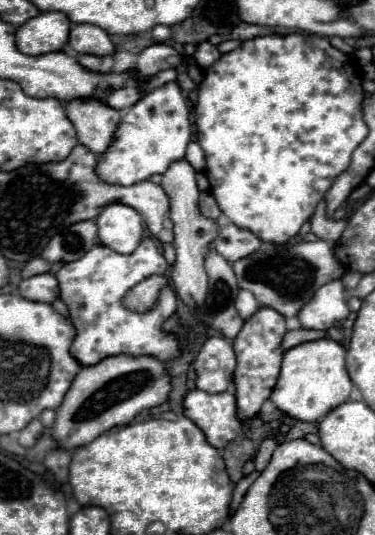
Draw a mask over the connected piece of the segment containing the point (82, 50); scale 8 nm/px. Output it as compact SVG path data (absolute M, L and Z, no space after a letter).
M73 24L67 44L79 54L95 54L95 56L113 54L113 44L109 40L109 34L99 26L91 24Z

